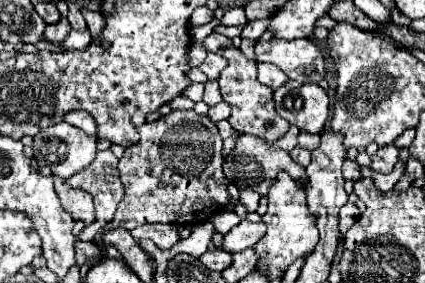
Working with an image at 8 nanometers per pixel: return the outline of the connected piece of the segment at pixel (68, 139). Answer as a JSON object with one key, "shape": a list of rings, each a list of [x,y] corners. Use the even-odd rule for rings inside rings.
{"shape":[[[61,121],[33,137],[33,157],[39,167],[49,167],[53,175],[71,177],[85,169],[97,153],[97,139]]]}

